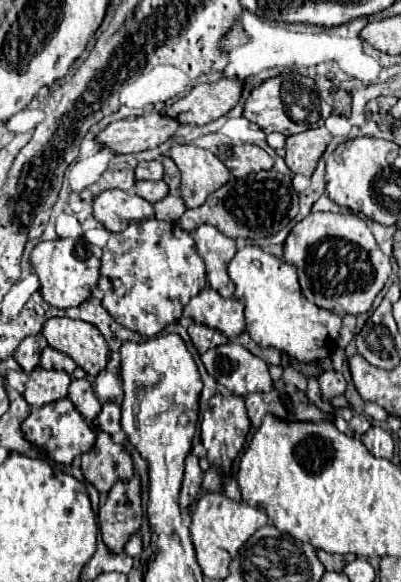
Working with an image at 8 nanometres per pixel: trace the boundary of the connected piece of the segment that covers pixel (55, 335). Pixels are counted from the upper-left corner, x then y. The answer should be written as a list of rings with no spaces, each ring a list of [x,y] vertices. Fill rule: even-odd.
[[[53,317],[43,325],[43,337],[49,347],[69,355],[91,377],[107,365],[109,347],[95,325],[69,317]]]

